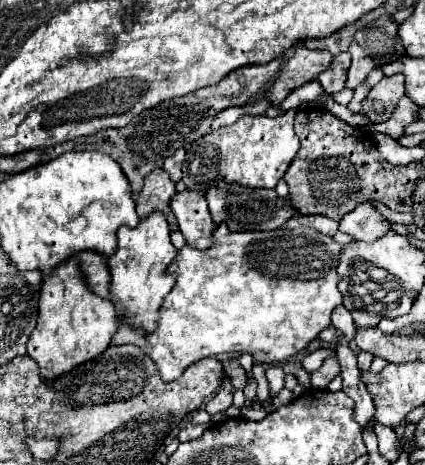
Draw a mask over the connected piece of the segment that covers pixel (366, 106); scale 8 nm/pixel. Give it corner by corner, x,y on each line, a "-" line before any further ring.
385,76
377,86
371,88
363,100
363,112
371,122
385,122
391,118
399,100
405,96
405,76

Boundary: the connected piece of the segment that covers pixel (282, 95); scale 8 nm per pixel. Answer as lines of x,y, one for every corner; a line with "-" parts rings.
299,44
295,48
293,58
289,58
285,62
275,84
271,86
271,90
265,96
271,100
271,104
275,108
279,108
293,90
297,90
299,86
303,86
307,82
317,80
319,74
331,66
331,60
333,60
333,56
327,50
309,50
303,44

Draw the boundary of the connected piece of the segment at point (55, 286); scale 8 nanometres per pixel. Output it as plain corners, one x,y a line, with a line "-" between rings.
71,258
43,280
39,298
39,322
27,344
27,356
37,362
41,380
51,382
105,352
113,334
117,332
117,326
119,322
111,300
99,298
89,290
83,274
77,268
77,258

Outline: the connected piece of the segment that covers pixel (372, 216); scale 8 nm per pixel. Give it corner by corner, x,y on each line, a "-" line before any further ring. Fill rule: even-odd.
369,202
359,204
353,212
349,212
343,220
339,230
355,236
357,240
363,242
373,242
375,238
379,240
383,234
391,230
391,222

